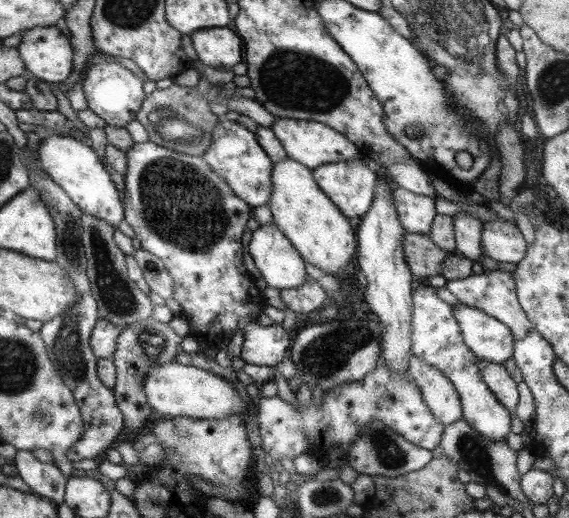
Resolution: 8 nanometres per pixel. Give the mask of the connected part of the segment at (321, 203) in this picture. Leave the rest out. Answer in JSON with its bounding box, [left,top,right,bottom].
[268,157,357,276]

